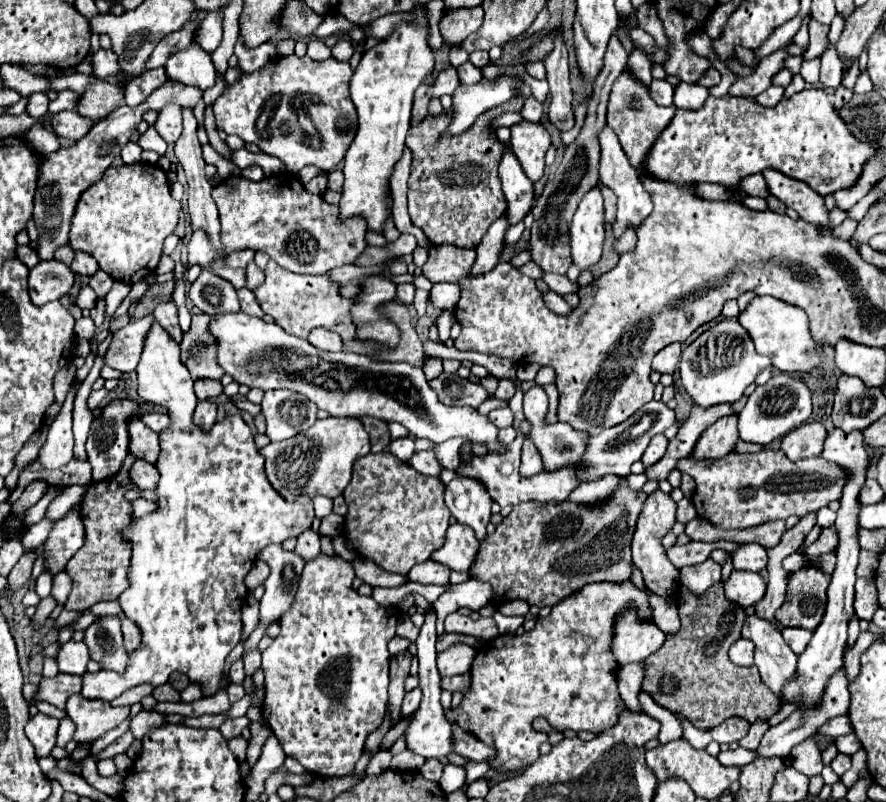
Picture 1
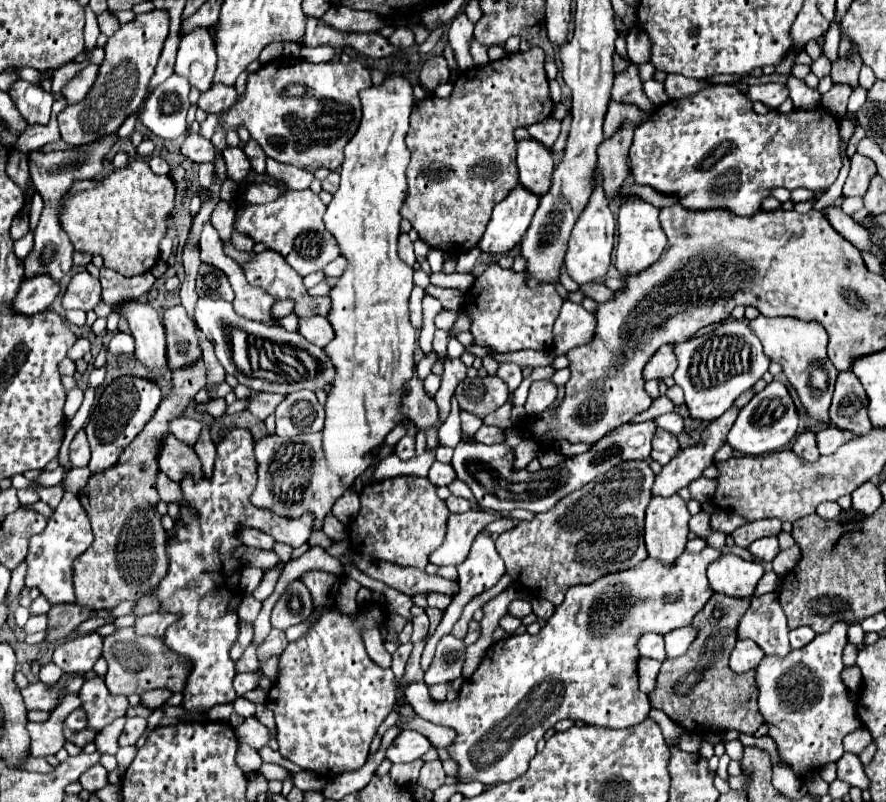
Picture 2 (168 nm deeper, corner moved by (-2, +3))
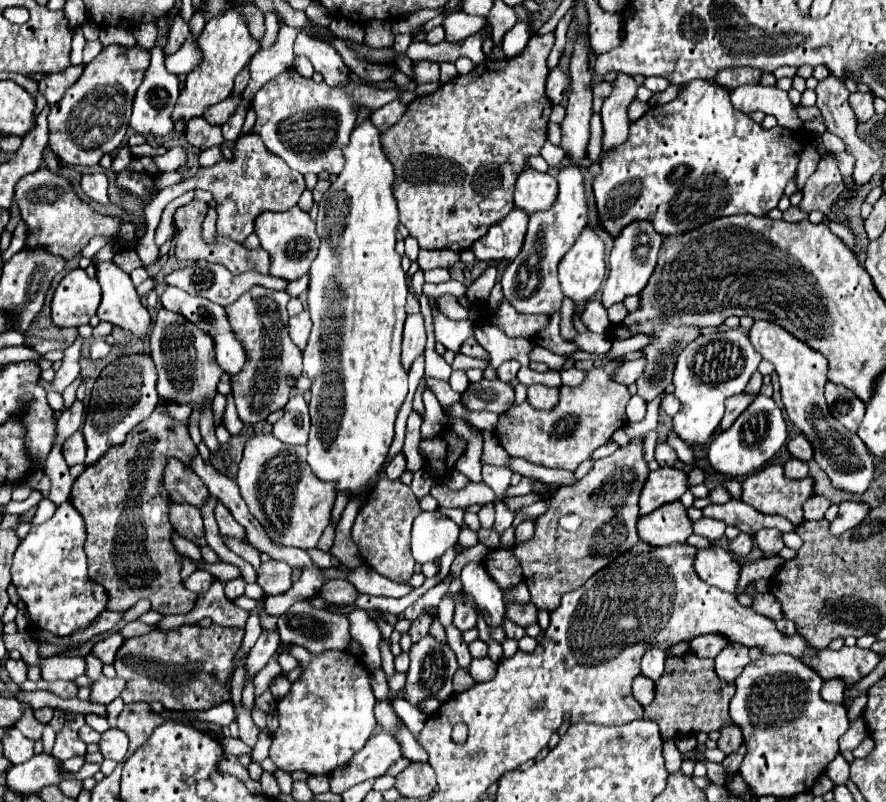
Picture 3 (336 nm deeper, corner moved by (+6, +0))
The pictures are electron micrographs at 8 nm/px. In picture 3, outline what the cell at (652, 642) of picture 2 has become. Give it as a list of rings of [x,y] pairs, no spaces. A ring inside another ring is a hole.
[[[647,648],[641,662],[643,674],[651,680],[659,680],[659,676],[663,674],[663,666],[665,666],[665,652],[659,648]]]

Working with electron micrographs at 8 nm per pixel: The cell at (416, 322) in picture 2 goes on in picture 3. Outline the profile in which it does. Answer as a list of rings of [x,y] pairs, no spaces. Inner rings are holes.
[[[421,314],[407,316],[403,332],[403,352],[401,352],[401,366],[405,368],[405,372],[409,372],[415,358],[425,352],[425,340],[427,336],[423,326],[423,316]]]

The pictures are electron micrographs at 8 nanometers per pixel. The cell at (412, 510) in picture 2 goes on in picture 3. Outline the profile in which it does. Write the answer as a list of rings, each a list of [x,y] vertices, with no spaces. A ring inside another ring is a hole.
[[[385,476],[383,480],[379,480],[379,484],[375,486],[375,496],[371,496],[371,504],[365,504],[359,510],[353,530],[351,530],[353,542],[359,546],[361,558],[371,570],[375,570],[377,574],[393,582],[407,582],[411,578],[415,560],[409,548],[411,544],[409,534],[411,534],[413,518],[419,512],[421,512],[419,500],[415,498],[409,486],[405,486],[401,480],[391,482]]]

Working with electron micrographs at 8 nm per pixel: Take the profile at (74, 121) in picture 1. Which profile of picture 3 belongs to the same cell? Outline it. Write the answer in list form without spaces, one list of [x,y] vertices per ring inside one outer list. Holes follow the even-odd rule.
[[[107,46],[95,56],[81,78],[67,88],[63,98],[51,106],[49,120],[49,146],[51,150],[71,166],[95,166],[105,154],[113,154],[125,138],[131,116],[131,100],[143,80],[143,68],[147,68],[147,52],[141,46],[121,48]]]

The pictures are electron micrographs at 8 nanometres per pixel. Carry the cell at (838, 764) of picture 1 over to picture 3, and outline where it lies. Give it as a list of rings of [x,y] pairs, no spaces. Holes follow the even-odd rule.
[[[839,754],[829,766],[827,766],[827,776],[835,782],[835,784],[845,784],[849,778],[849,762]]]

